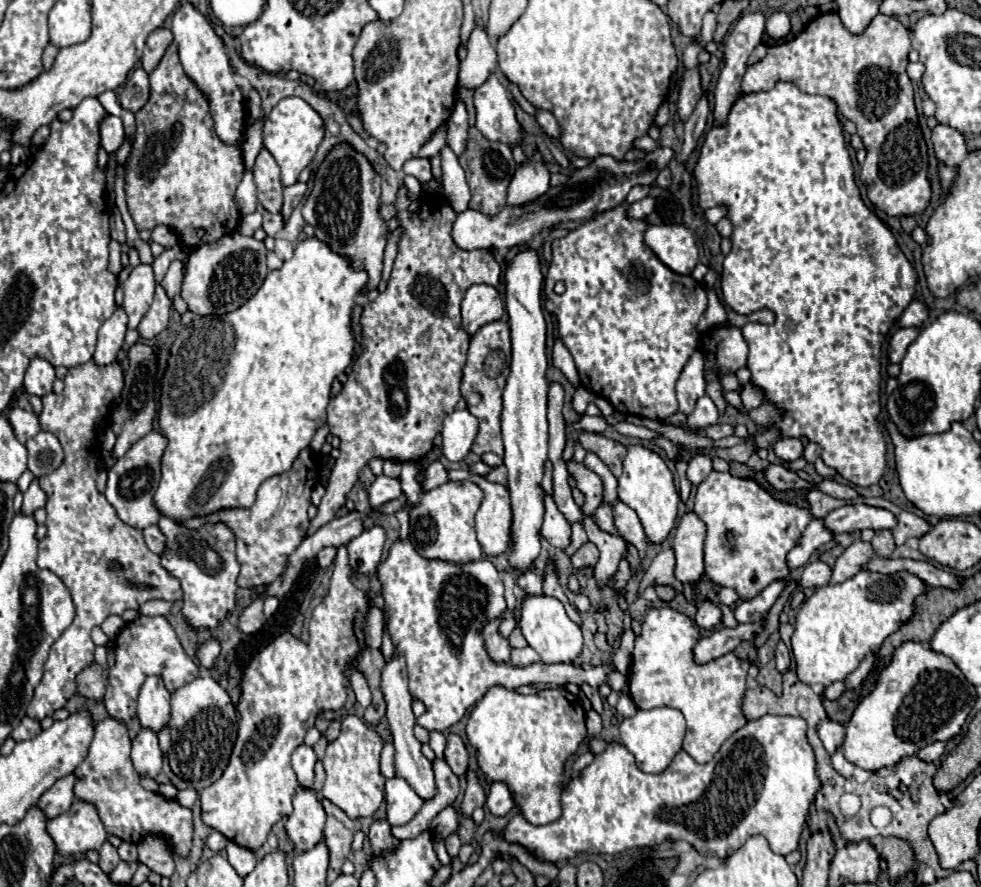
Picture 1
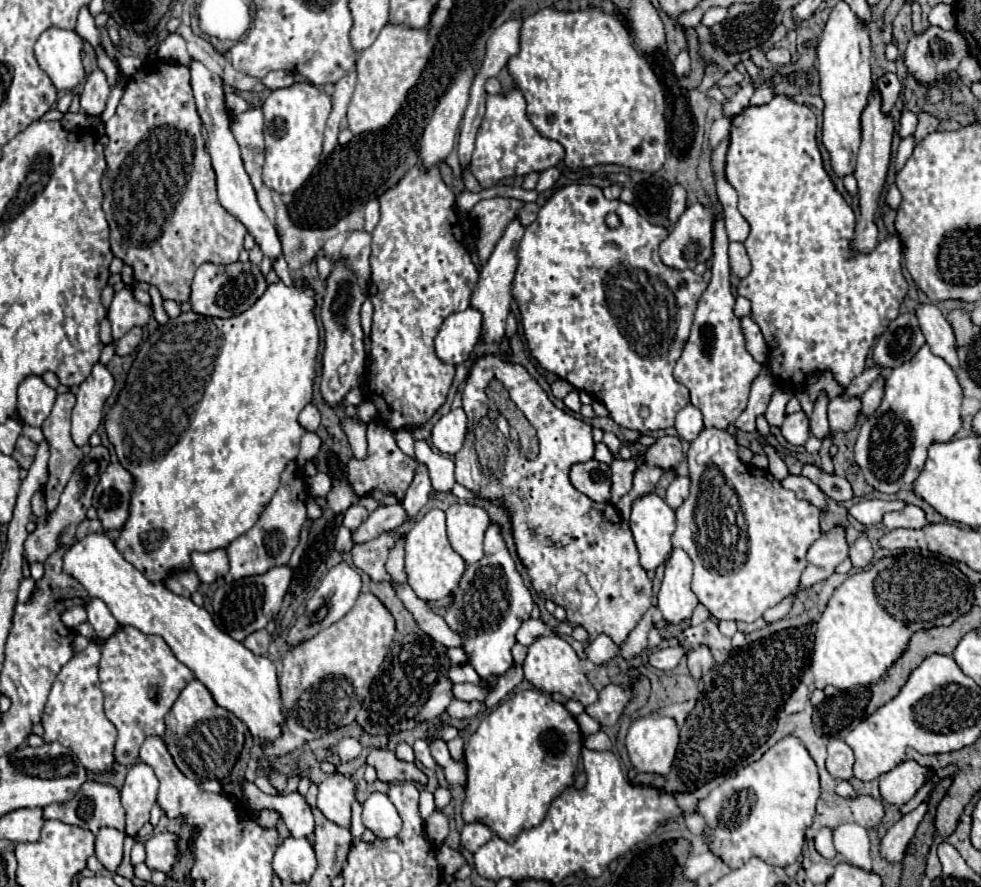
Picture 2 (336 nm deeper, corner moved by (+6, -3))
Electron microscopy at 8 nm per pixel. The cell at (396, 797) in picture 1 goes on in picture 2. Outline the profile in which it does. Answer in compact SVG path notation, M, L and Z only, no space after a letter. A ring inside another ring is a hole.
M374 792L364 802L362 822L378 838L394 838L402 828L402 818L398 816L396 806L382 792Z

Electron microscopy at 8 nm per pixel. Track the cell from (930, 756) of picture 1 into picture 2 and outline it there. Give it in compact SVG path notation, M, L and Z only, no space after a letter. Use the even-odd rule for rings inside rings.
M906 760L880 776L880 794L886 802L902 806L914 798L920 786L928 780L928 774L930 768L924 768L914 760Z

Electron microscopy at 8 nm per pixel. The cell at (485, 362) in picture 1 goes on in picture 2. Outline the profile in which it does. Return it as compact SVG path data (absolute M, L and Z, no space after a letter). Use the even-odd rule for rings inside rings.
M486 354L474 362L470 376L466 378L462 402L468 416L468 436L464 448L454 460L456 482L484 498L502 496L502 500L514 508L512 526L518 556L540 596L548 596L562 606L568 614L568 622L584 626L590 640L598 634L608 634L616 644L622 644L628 632L650 608L652 580L638 562L634 538L630 536L630 528L626 520L620 518L618 510L608 502L592 502L568 480L568 470L572 464L586 462L594 456L592 428L584 420L558 410L524 366L510 362L500 354ZM494 380L502 382L510 400L536 428L540 440L536 460L520 456L510 438L506 418L490 418L488 386ZM492 422L506 438L506 448L502 448L498 440L490 440L482 452L476 452L476 428ZM502 456L506 456L504 466ZM482 466L494 472L498 480L494 480L494 476L486 476L486 468Z

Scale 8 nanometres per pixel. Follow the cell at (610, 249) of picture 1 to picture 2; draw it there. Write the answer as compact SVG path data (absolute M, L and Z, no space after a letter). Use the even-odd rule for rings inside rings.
M564 186L526 228L512 288L530 354L540 366L570 382L576 390L586 390L602 400L616 424L640 434L674 426L678 410L690 402L688 390L674 380L672 370L690 334L698 300L706 290L702 276L692 270L672 270L662 264L658 244L666 238L666 232L666 228L642 218L634 206L622 200L606 200L598 186ZM608 212L620 216L620 226L614 230L604 224ZM642 408L650 410L646 418L640 414Z

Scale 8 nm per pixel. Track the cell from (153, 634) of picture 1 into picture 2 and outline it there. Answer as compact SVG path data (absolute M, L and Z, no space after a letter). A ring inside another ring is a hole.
M124 626L104 642L98 674L106 716L118 730L114 758L124 766L132 766L138 760L138 750L146 736L164 736L164 716L194 674L176 660L162 636L142 634L132 626Z

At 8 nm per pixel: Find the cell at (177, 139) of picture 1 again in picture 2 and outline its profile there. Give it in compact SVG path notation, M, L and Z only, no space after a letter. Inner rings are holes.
M150 60L146 62L134 76L128 78L124 96L116 108L116 114L106 122L106 136L110 138L108 146L106 146L106 162L108 168L102 176L102 192L104 192L104 212L106 212L106 220L110 224L110 246L112 246L112 254L120 260L124 260L124 264L130 264L134 268L134 276L140 282L148 282L152 286L156 286L162 294L162 298L170 298L180 302L186 302L190 296L190 284L194 278L196 268L202 262L214 262L214 264L232 264L238 260L240 250L244 248L244 234L246 228L244 224L232 216L226 208L220 206L218 196L216 196L216 178L214 178L214 170L210 164L210 154L206 150L206 136L204 136L204 128L202 128L202 120L196 112L196 104L192 98L192 88L190 88L190 72L186 66L176 64L176 62L168 62L168 60Z

